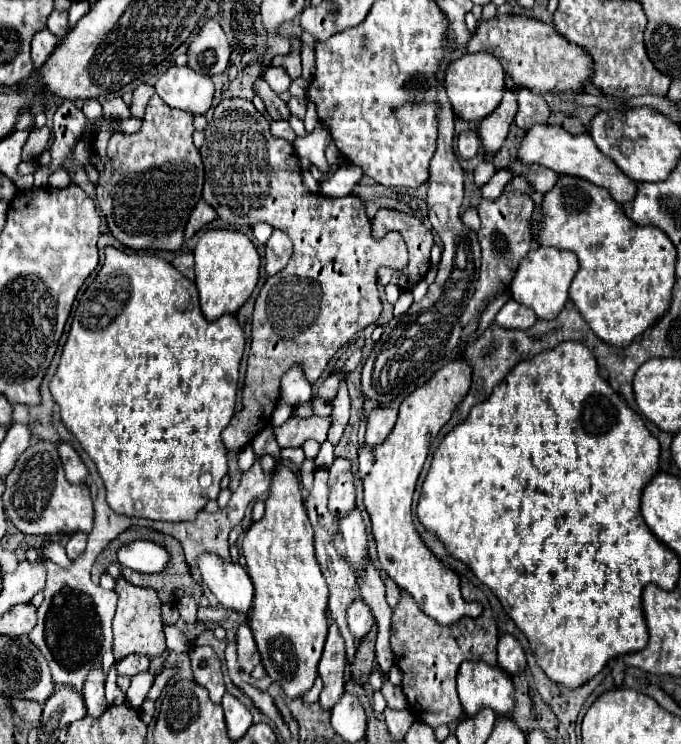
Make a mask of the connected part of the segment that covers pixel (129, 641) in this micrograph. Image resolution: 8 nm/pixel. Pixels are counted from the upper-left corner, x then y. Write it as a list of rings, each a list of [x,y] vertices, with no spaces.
[[[120,578],[116,584],[116,592],[120,596],[118,610],[114,616],[114,658],[122,660],[128,654],[144,654],[144,656],[160,656],[166,652],[166,640],[162,632],[160,606],[156,592],[150,588],[138,588],[128,580]]]

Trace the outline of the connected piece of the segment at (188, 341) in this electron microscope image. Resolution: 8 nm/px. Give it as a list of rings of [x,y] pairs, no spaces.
[[[108,246],[104,266],[82,298],[86,300],[76,308],[60,366],[50,380],[64,426],[94,460],[114,512],[162,522],[196,520],[206,502],[218,498],[220,480],[228,472],[220,434],[236,408],[244,330],[232,314],[208,322],[200,312],[194,282],[152,254],[126,254]]]

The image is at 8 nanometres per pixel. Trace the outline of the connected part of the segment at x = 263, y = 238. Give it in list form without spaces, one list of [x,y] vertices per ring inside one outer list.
[[[260,222],[260,224],[254,224],[254,226],[252,226],[252,230],[254,230],[256,240],[258,240],[258,242],[262,242],[262,244],[266,244],[274,228],[272,228],[270,224],[266,224],[266,222]]]

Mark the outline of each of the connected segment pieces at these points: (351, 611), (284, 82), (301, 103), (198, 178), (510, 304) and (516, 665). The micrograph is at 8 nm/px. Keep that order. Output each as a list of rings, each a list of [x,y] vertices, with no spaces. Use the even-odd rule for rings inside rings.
[[[354,600],[348,608],[348,626],[354,638],[364,638],[368,630],[374,626],[374,616],[370,612],[370,606],[364,600]]]
[[[278,66],[278,68],[268,68],[266,74],[264,74],[264,80],[270,84],[270,88],[276,92],[276,94],[284,94],[290,86],[290,76],[288,72]]]
[[[290,96],[287,101],[288,108],[292,114],[298,116],[300,120],[304,120],[305,112],[306,112],[306,102],[304,98],[299,98],[295,96]]]
[[[158,94],[146,106],[142,126],[138,132],[124,136],[112,134],[106,148],[106,172],[96,182],[96,198],[106,216],[112,236],[134,250],[170,250],[176,252],[184,242],[184,228],[196,202],[202,198],[204,164],[198,148],[192,142],[192,114],[170,108]]]
[[[508,300],[502,310],[496,314],[496,324],[502,328],[514,328],[514,330],[526,330],[536,322],[536,316],[532,308],[526,308],[518,304],[516,300]]]
[[[502,634],[498,640],[498,666],[502,666],[508,674],[516,674],[526,666],[524,650],[512,634]]]

